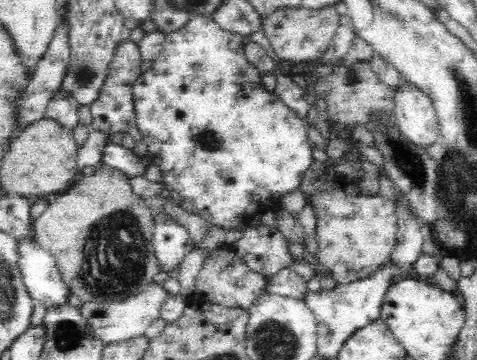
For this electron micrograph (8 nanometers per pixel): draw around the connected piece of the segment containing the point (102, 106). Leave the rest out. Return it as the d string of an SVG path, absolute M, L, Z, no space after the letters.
M124 35L121 41L114 47L114 55L107 69L107 78L101 87L99 96L96 98L96 101L90 105L94 128L103 129L113 134L116 133L116 131L128 131L128 129L134 125L134 84L143 74L140 68L142 61L143 59L141 58L138 44Z

